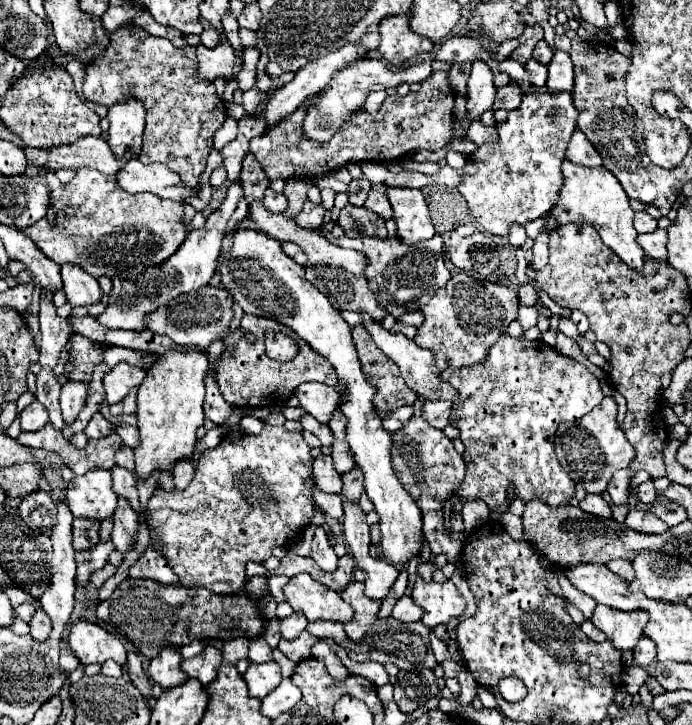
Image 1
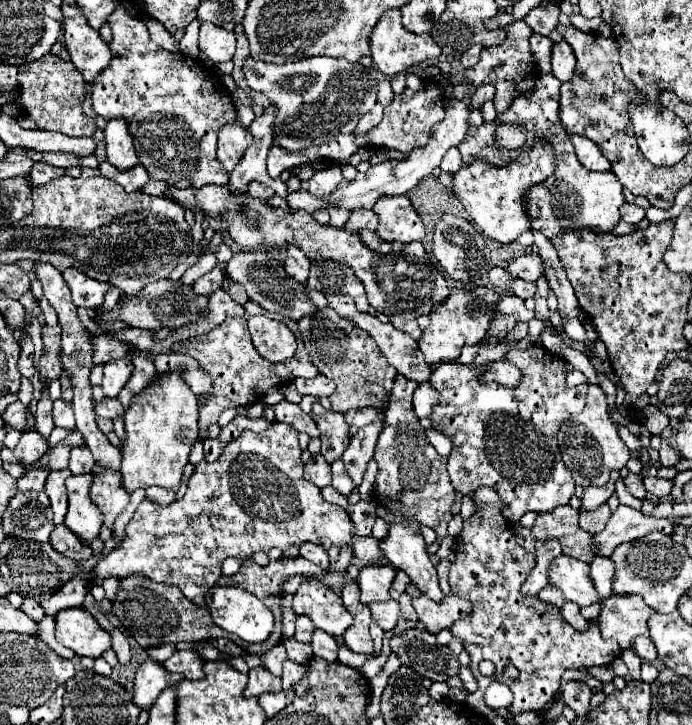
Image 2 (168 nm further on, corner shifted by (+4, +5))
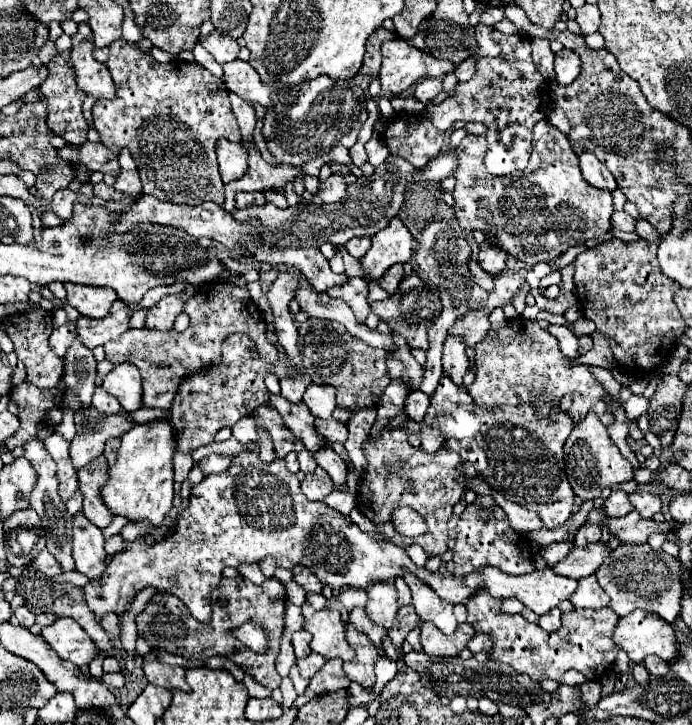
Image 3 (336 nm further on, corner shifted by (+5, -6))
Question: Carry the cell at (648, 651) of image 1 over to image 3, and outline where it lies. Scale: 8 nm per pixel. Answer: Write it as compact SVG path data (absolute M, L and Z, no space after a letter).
M649 655L647 659L645 659L645 667L653 673L653 675L657 675L657 677L665 677L671 669L669 669L669 663L667 661L663 661L663 659L659 659L659 657L655 657L655 655Z

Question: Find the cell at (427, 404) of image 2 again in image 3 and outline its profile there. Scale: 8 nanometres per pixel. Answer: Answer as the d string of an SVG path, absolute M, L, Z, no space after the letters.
M411 391L405 399L407 417L413 421L423 421L427 407L429 407L429 397L423 391Z

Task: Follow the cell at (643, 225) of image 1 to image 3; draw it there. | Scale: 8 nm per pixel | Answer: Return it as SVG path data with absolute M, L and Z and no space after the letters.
M615 211L611 215L611 225L613 229L619 229L619 231L635 231L635 219L625 211Z

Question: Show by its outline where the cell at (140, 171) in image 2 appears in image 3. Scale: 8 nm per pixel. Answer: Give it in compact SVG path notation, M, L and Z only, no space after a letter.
M97 183L95 187L93 187L93 195L95 197L101 197L101 199L107 199L107 201L119 201L119 199L123 199L125 195L123 193L119 193L119 191L115 191L113 187L109 187L109 185L105 185L105 183Z

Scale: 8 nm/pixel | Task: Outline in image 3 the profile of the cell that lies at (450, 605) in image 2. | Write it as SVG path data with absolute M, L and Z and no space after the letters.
M421 623L421 645L427 655L457 657L473 637L475 629L469 623L459 625L455 635L443 635L437 627L431 627L431 623Z

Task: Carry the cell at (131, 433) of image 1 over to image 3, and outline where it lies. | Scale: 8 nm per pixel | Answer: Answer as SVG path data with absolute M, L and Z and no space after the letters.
M97 387L95 389L95 393L93 393L93 407L99 413L107 413L107 415L109 413L115 413L115 411L121 411L117 399L111 393L107 393L103 387Z

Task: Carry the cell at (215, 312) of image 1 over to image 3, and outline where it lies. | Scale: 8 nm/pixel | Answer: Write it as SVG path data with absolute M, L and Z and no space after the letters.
M117 299L109 315L103 319L91 319L81 315L77 319L77 335L85 347L95 349L111 339L119 339L119 335L123 335L129 329L129 317L131 309L121 299Z

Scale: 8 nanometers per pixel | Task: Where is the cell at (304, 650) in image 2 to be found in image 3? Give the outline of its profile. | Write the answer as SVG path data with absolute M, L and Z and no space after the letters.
M291 667L291 673L289 673L289 679L293 681L293 687L295 687L297 695L303 695L305 687L309 685L309 679L303 679L303 677L299 675L299 669L297 669L297 667Z

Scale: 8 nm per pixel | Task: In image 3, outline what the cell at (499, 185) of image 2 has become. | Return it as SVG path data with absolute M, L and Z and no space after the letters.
M485 237L485 245L481 247L479 251L479 257L477 257L477 263L481 265L481 269L493 277L497 277L505 265L507 265L507 259L509 255L505 251L501 251L491 237Z

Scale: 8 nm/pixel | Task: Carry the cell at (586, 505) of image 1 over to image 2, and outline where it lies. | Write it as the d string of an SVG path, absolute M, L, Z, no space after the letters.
M600 504L594 510L580 510L580 528L584 528L586 532L592 532L592 534L602 532L608 520L610 520L608 504Z

